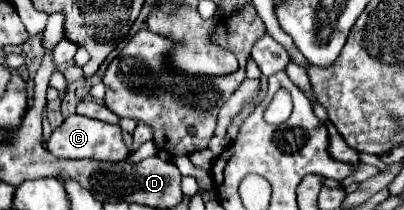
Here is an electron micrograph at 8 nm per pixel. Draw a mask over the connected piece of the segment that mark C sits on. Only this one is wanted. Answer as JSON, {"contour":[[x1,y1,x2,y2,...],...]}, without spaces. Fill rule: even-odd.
{"contour":[[70,115,64,119,64,123,52,131,52,137,48,139,46,147,66,159,100,159,100,161,118,161,128,157,128,147,122,141,122,131,118,125,102,123,98,119,82,117,82,115]]}

